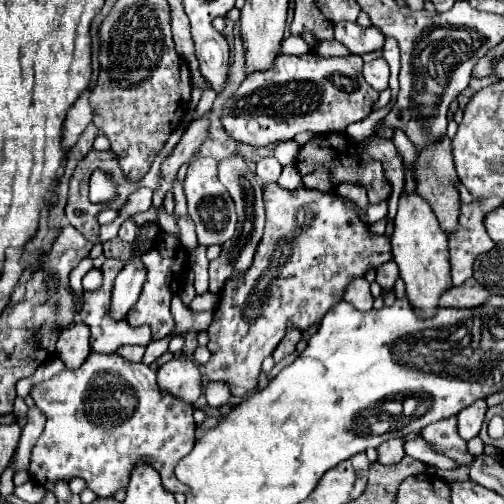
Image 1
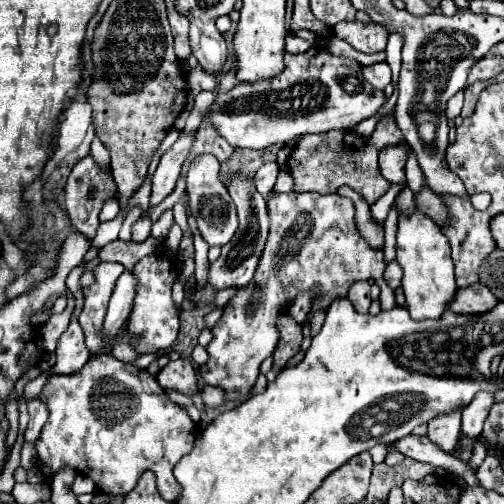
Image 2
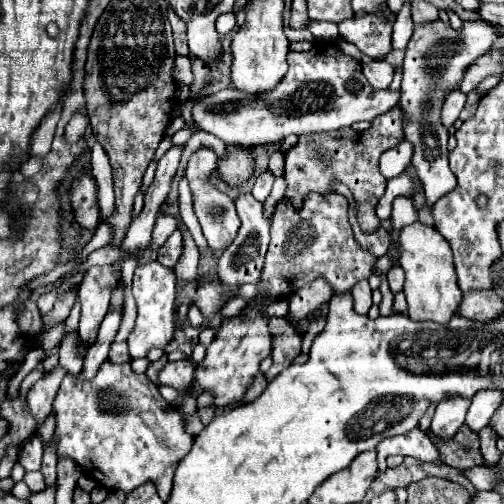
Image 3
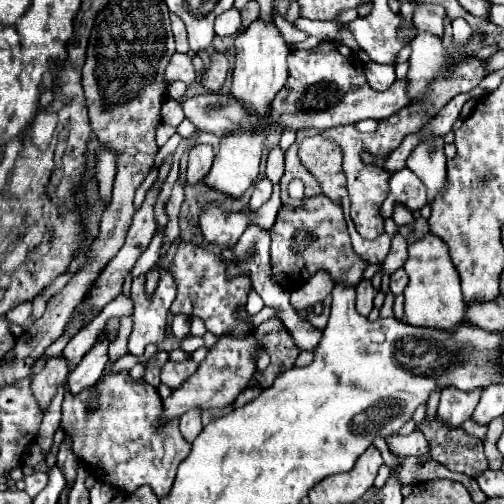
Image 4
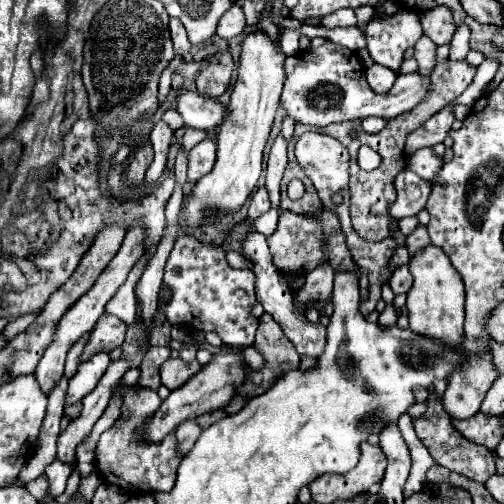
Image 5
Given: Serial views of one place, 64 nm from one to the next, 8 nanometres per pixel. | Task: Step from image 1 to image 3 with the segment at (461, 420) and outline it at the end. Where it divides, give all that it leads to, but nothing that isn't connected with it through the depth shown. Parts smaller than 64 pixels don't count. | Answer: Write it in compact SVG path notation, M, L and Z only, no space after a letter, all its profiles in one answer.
M480 390L474 394L472 404L468 408L466 414L466 426L472 432L480 432L488 420L492 418L492 412L496 410L496 406L500 406L502 400L502 392L500 390Z

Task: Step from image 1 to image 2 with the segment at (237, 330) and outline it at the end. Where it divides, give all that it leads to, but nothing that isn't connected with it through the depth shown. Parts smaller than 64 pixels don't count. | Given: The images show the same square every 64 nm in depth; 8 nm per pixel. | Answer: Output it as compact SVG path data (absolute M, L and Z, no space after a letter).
M270 192L268 240L250 284L236 288L236 294L224 306L222 318L212 328L214 338L208 344L210 358L200 366L200 376L206 384L224 388L228 400L242 400L250 396L250 390L260 374L262 360L272 356L280 340L276 322L302 292L318 292L312 300L310 318L314 312L326 310L336 298L344 298L350 284L372 276L380 286L382 310L396 306L394 290L382 280L382 272L386 268L384 250L372 248L360 236L354 212L354 204L340 194L322 196L314 192Z

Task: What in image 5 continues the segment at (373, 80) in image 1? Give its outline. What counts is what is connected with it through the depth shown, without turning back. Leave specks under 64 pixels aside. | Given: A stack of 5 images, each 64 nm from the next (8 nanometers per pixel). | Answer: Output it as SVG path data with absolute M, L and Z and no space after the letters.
M372 64L368 70L366 70L366 80L370 84L370 88L376 92L376 94L386 94L394 80L396 80L396 72L390 70L390 68L384 68L380 64Z

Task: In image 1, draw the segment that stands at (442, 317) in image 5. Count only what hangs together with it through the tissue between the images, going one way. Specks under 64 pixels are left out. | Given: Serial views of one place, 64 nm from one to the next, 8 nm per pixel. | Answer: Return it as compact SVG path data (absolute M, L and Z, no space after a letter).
M402 192L390 244L392 258L400 268L402 280L406 282L408 300L414 304L414 308L418 308L420 316L432 316L432 312L436 312L440 292L446 286L452 286L448 280L448 240L440 230L430 204L422 196L416 196L416 192Z

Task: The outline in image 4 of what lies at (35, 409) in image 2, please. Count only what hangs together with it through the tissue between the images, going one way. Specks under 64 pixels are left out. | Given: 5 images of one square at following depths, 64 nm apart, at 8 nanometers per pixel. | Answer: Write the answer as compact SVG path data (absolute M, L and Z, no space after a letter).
M62 354L48 358L44 370L32 378L32 392L42 412L46 412L56 390L60 388L62 382L66 382L66 378L68 378L68 364Z

